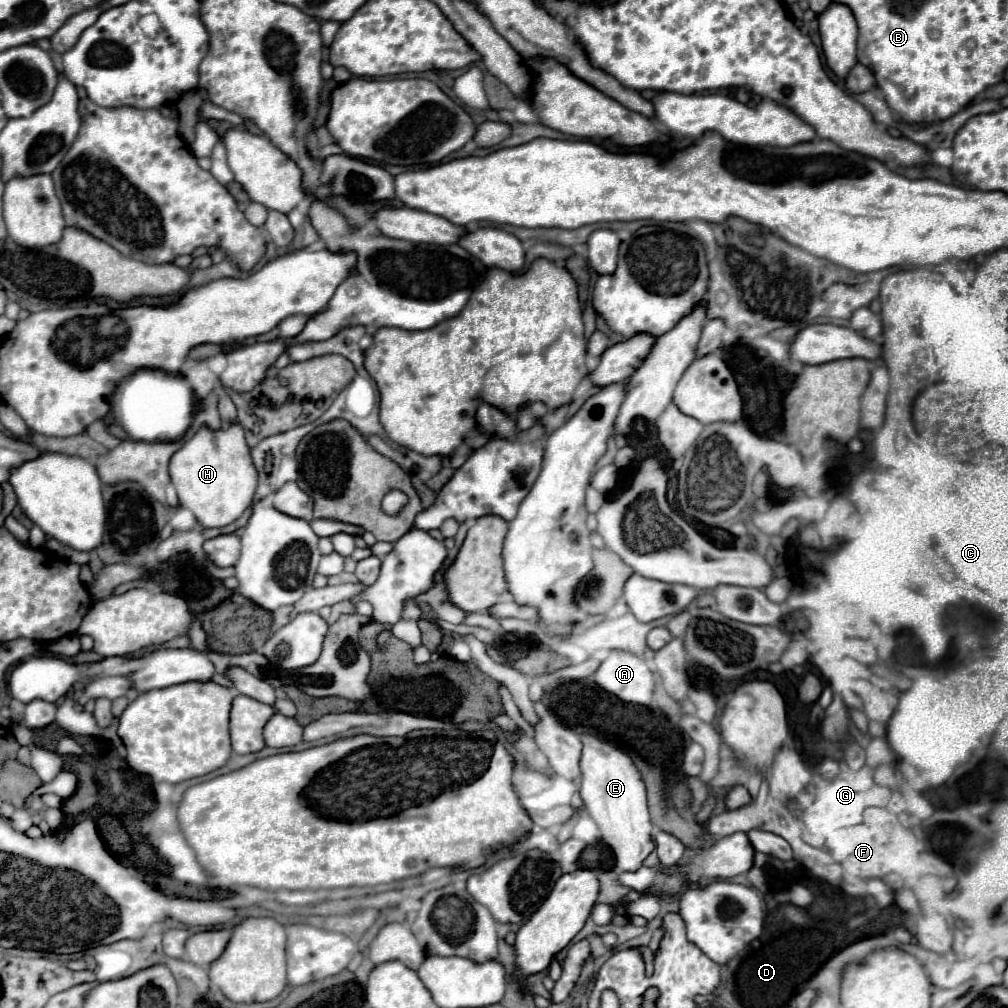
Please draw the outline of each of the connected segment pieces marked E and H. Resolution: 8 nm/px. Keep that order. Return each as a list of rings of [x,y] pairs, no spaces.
[[[582,736],[582,802],[602,832],[602,840],[614,850],[616,864],[624,872],[634,872],[656,848],[652,840],[652,822],[646,802],[646,786],[632,758],[616,746],[594,736]]]
[[[232,424],[222,430],[200,428],[192,440],[172,456],[170,478],[178,492],[180,506],[188,508],[200,526],[222,528],[238,520],[242,512],[252,506],[258,486],[258,470],[250,458],[242,426]]]

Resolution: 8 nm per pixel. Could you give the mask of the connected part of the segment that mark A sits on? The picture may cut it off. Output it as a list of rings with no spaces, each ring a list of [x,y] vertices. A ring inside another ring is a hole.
[[[624,650],[610,652],[596,670],[594,682],[620,700],[642,706],[650,704],[654,692],[654,674],[646,666],[644,658]]]

